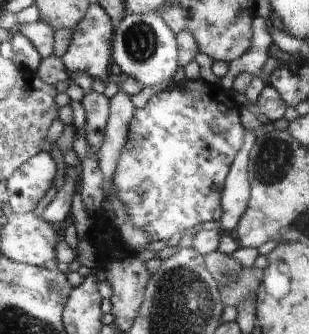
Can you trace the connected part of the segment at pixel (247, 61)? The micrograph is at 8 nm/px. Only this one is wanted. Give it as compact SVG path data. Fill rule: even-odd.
M255 18L255 50L247 54L247 58L239 58L229 64L227 74L221 78L221 88L231 94L231 84L237 74L255 74L259 78L259 68L267 62L267 48L271 44L271 38L267 34L267 20Z

